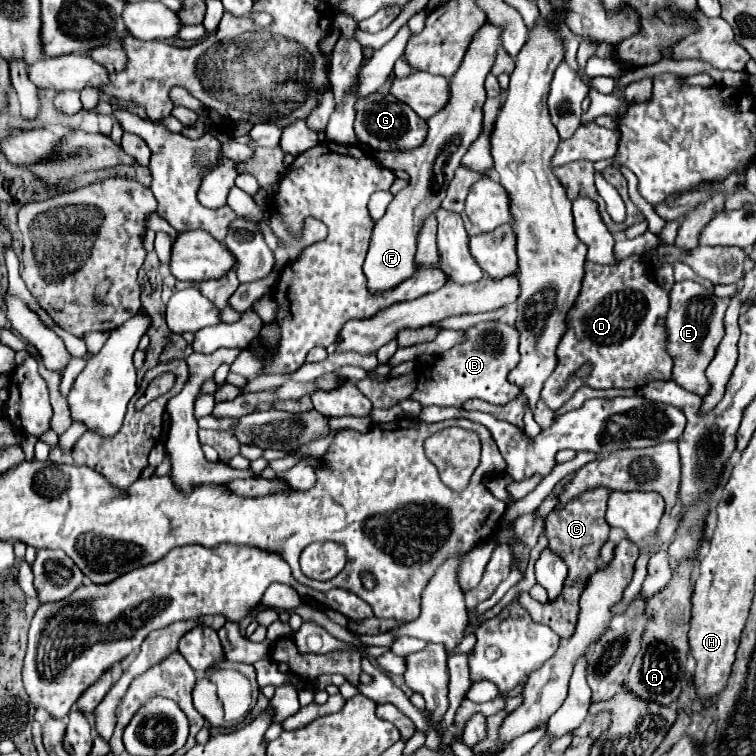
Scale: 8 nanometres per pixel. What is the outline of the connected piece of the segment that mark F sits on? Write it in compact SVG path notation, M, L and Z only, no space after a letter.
M486 21L480 31L470 39L468 51L456 71L450 79L450 97L448 103L440 109L440 113L432 115L428 123L428 135L424 143L412 151L378 151L374 157L378 157L378 163L382 165L394 165L392 169L402 169L410 175L408 189L402 189L394 201L390 203L386 215L376 223L370 251L366 255L364 273L368 277L370 291L386 291L394 285L402 283L414 273L414 253L416 253L416 233L432 211L436 211L446 195L448 183L452 181L452 175L456 167L460 165L462 155L468 151L468 147L478 139L482 133L482 105L486 101L484 91L484 79L490 73L496 51L502 43L502 27Z

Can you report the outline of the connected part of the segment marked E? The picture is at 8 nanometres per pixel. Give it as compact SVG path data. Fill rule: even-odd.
M680 281L674 283L670 291L670 309L668 309L668 353L674 359L672 379L680 387L700 397L710 393L710 381L706 377L706 367L716 355L716 349L724 337L724 313L728 305L726 301L718 299L712 291L704 289L700 283L694 281Z

